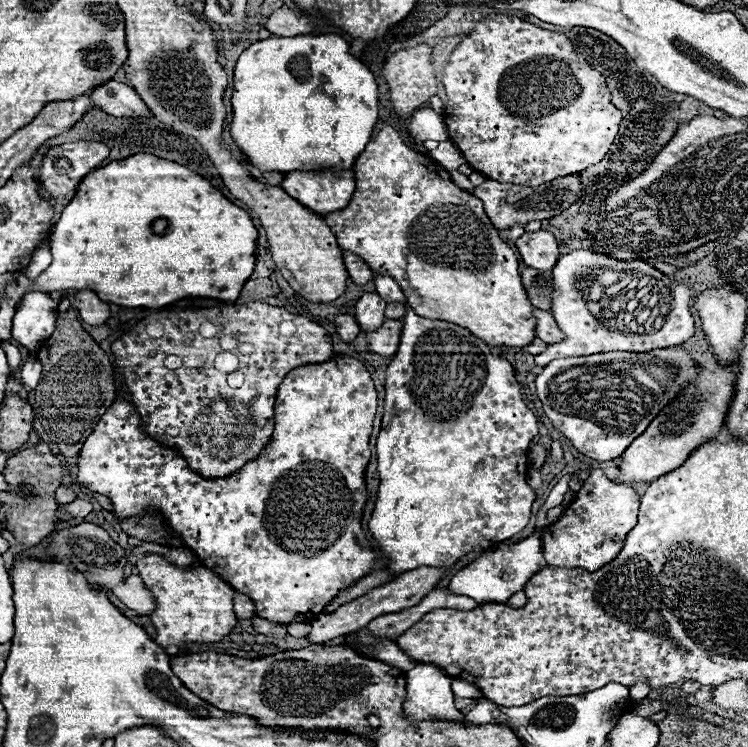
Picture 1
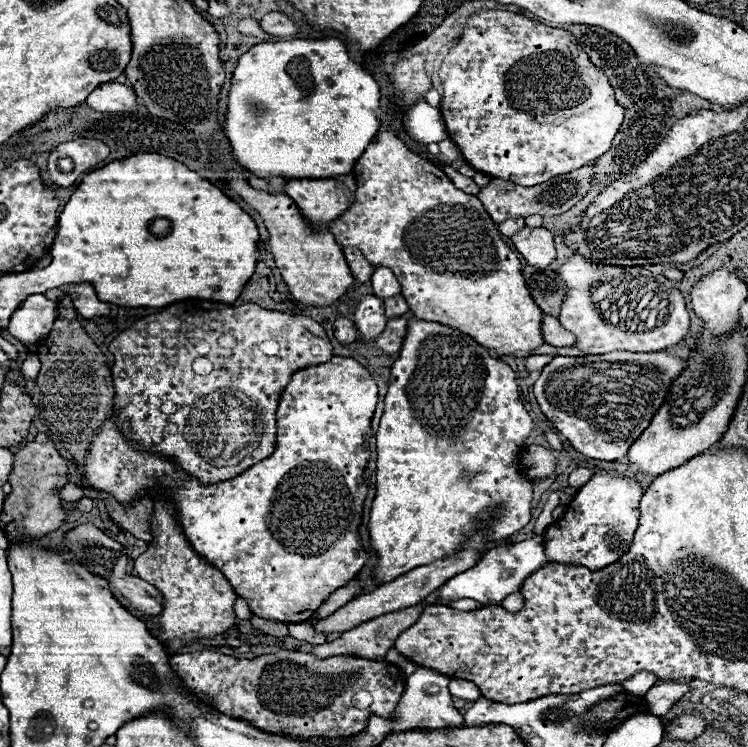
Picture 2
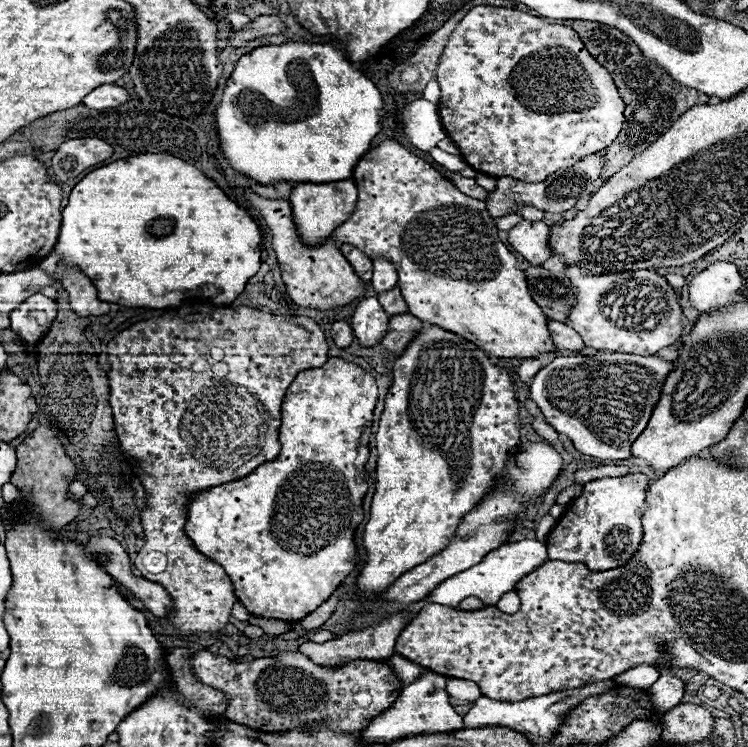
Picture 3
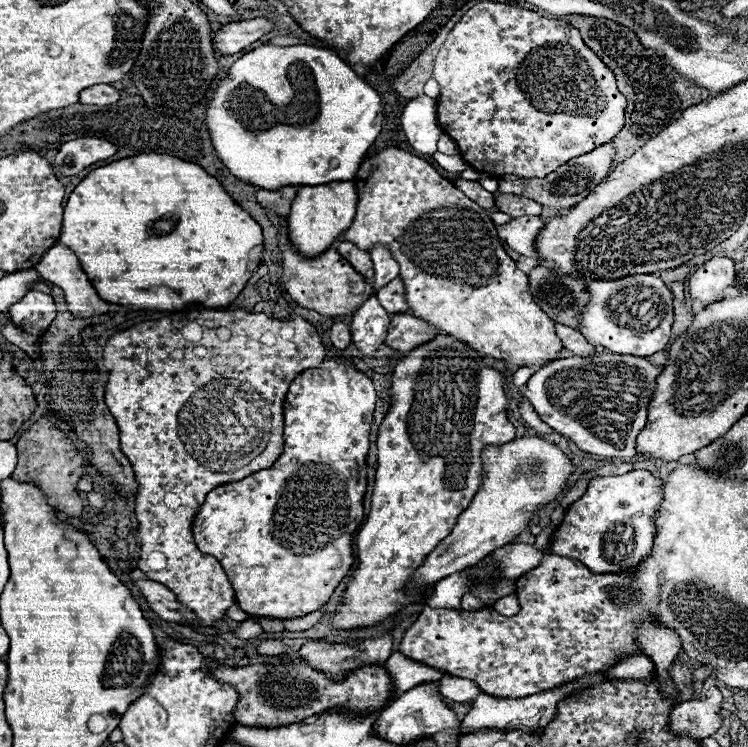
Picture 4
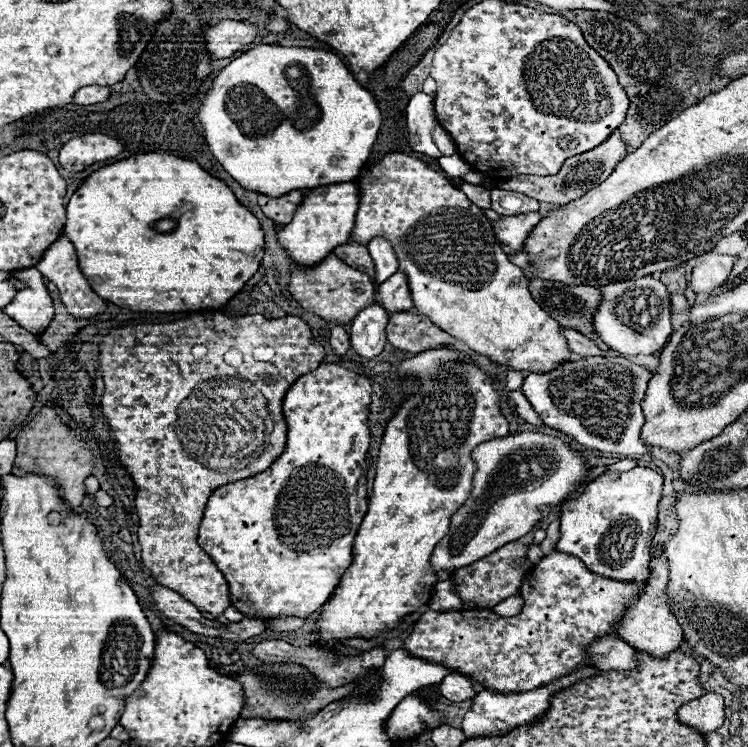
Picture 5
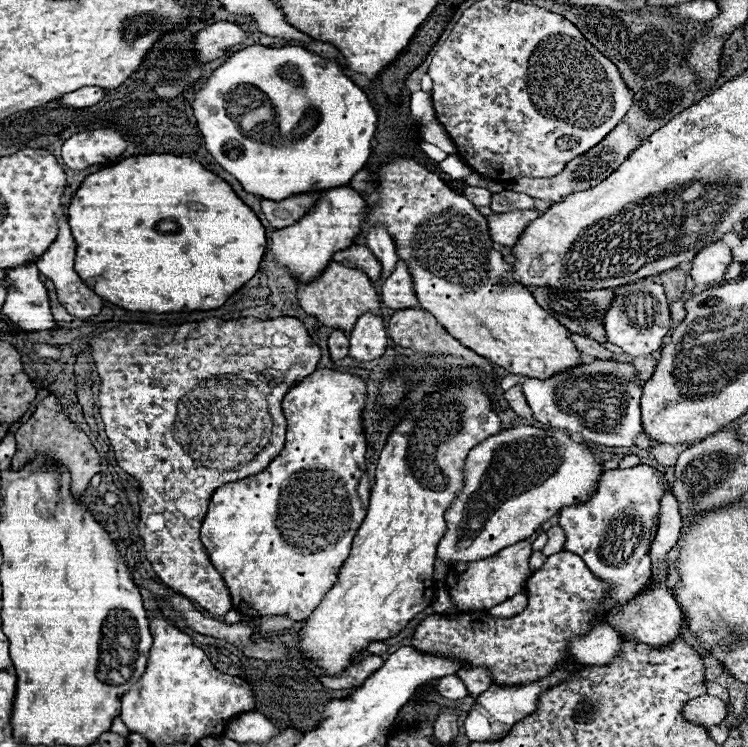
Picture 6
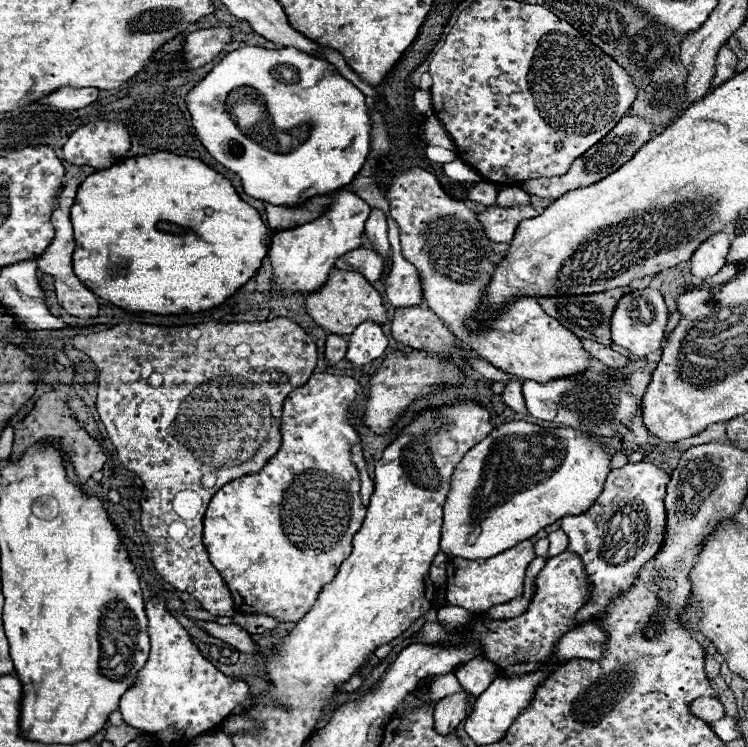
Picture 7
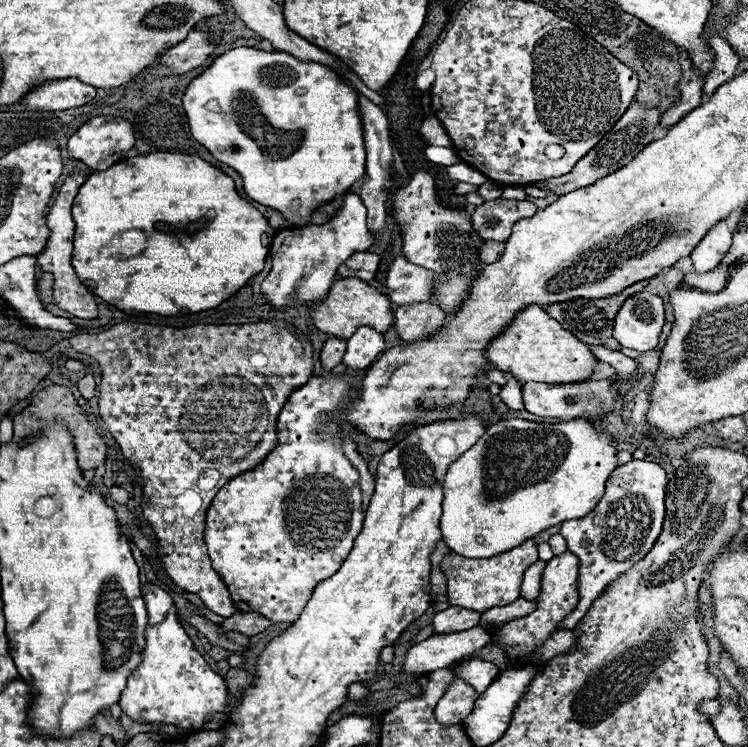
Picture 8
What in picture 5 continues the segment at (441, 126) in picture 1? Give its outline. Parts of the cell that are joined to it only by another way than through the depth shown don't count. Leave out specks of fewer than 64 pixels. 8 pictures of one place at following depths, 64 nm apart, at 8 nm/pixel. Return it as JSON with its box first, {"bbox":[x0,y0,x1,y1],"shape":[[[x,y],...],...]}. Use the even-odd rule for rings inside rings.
{"bbox":[406,92,440,158],"shape":[[[418,92],[410,98],[406,106],[406,128],[408,128],[408,138],[412,150],[438,158],[440,152],[432,140],[432,132],[436,128],[438,120],[434,114],[434,98]]]}

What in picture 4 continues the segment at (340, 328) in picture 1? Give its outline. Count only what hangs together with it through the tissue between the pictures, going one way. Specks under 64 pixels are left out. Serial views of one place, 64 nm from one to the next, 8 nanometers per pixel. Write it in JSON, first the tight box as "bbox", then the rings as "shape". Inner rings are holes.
{"bbox":[330,322,352,350],"shape":[[[338,322],[330,328],[330,340],[332,344],[338,348],[338,350],[344,350],[350,346],[350,340],[352,340],[352,334],[348,330],[348,326],[344,322]]]}

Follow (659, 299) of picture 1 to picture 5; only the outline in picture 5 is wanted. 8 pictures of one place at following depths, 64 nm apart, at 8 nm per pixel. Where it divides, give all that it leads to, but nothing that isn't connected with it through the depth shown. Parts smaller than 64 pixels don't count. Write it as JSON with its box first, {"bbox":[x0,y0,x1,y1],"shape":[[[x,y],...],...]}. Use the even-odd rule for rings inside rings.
{"bbox":[506,276,672,390],"shape":[[[642,276],[640,280],[614,282],[598,288],[602,292],[602,302],[594,310],[592,326],[596,336],[608,344],[612,350],[626,356],[648,356],[662,350],[672,334],[670,328],[670,296],[666,286],[652,276]],[[508,372],[508,376],[506,376],[506,386],[508,386],[510,390],[520,390],[526,374],[528,374],[528,372]]]}

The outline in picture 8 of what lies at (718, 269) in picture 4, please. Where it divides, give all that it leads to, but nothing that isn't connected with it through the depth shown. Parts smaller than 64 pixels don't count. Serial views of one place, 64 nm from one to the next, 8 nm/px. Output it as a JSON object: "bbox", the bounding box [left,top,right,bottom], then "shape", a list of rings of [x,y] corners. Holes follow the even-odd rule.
{"bbox":[690,222,732,274],"shape":[[[726,222],[716,224],[690,254],[690,258],[694,260],[694,270],[698,274],[716,270],[720,266],[722,258],[726,256],[730,244],[732,244],[732,232],[728,230]]]}

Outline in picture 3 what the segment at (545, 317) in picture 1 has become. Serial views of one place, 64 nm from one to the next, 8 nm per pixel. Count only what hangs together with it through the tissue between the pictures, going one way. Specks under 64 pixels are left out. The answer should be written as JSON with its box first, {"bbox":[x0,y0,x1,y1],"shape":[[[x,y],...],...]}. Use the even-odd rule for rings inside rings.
{"bbox":[548,320,584,350],"shape":[[[548,320],[548,332],[550,332],[556,348],[566,348],[566,350],[582,350],[584,348],[582,338],[576,334],[576,330],[568,328],[562,322]]]}

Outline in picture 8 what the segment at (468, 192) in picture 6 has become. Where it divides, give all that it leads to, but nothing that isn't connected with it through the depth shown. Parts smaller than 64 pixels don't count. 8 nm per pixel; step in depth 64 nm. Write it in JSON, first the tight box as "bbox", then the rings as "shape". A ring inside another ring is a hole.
{"bbox":[478,180,504,202],"shape":[[[488,180],[488,182],[484,182],[482,186],[478,186],[478,196],[484,200],[484,202],[492,202],[492,200],[496,200],[496,198],[500,198],[502,196],[502,190],[504,190],[504,184],[496,184],[496,182],[492,182],[492,180]]]}

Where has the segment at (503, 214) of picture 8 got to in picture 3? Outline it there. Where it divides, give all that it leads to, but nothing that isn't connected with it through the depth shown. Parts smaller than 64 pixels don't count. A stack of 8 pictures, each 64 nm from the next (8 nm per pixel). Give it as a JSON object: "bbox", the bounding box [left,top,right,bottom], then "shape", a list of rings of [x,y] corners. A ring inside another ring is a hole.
{"bbox":[508,220,552,266],"shape":[[[522,220],[518,226],[514,226],[508,232],[508,242],[530,264],[542,266],[552,256],[552,250],[548,244],[548,234],[550,234],[550,228],[544,222]]]}

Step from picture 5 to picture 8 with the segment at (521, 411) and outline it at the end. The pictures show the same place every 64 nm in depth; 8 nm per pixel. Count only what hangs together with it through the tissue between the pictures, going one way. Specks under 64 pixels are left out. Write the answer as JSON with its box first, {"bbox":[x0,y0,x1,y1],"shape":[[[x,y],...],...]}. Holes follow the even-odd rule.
{"bbox":[500,380,524,410],"shape":[[[510,380],[508,384],[502,386],[500,398],[512,408],[512,410],[524,410],[524,402],[522,402],[522,382],[518,380]]]}

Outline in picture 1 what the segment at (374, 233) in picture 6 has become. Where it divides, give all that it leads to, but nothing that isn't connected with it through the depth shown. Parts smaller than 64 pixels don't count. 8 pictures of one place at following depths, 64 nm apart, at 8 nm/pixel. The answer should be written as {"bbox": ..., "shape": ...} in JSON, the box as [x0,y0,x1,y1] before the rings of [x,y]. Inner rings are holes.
{"bbox":[368,274,538,574],"shape":[[[380,274],[380,276],[374,278],[374,284],[376,284],[376,292],[386,302],[402,302],[404,308],[406,308],[406,316],[402,318],[404,328],[402,328],[402,338],[400,338],[398,352],[396,352],[394,360],[388,364],[388,370],[386,370],[384,418],[382,418],[382,430],[380,430],[378,442],[376,442],[380,490],[378,490],[378,500],[374,504],[374,512],[372,512],[368,528],[370,528],[372,536],[376,538],[378,546],[382,548],[384,556],[388,558],[388,568],[392,570],[392,574],[402,574],[406,570],[414,570],[414,568],[420,568],[420,566],[448,568],[448,566],[452,566],[454,562],[458,562],[460,558],[464,558],[470,552],[480,554],[482,550],[488,550],[490,546],[508,540],[510,536],[518,534],[528,524],[530,506],[532,506],[532,502],[536,498],[534,490],[528,486],[528,472],[526,472],[528,470],[528,448],[530,448],[530,442],[534,440],[534,436],[538,434],[538,422],[536,422],[534,414],[528,410],[528,406],[522,400],[520,384],[516,382],[514,368],[512,368],[512,364],[508,360],[504,360],[502,356],[494,356],[490,352],[490,346],[484,340],[470,334],[462,326],[456,326],[456,324],[444,322],[444,320],[428,320],[428,318],[416,316],[414,310],[408,306],[406,296],[402,294],[400,286],[390,276]]]}

